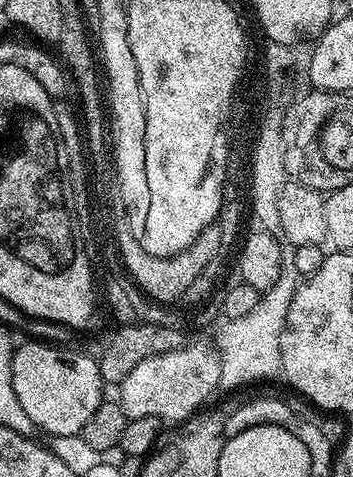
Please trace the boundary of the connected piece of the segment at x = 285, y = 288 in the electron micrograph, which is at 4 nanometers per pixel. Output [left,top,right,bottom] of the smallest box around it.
[221,255,300,391]

